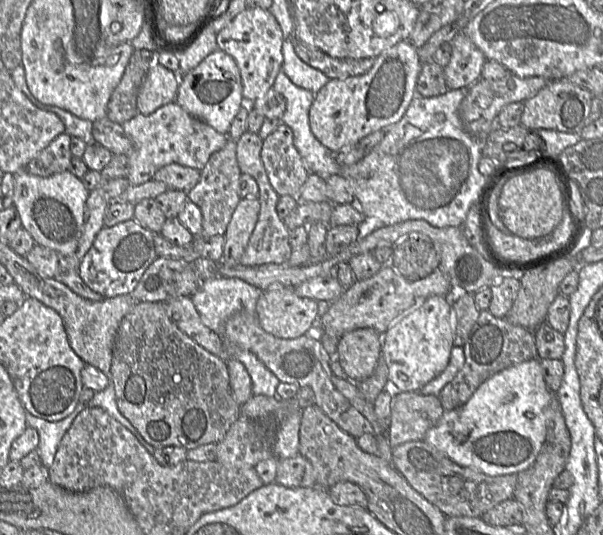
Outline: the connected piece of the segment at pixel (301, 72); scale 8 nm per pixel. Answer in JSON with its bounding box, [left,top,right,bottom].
[282,38,329,95]

